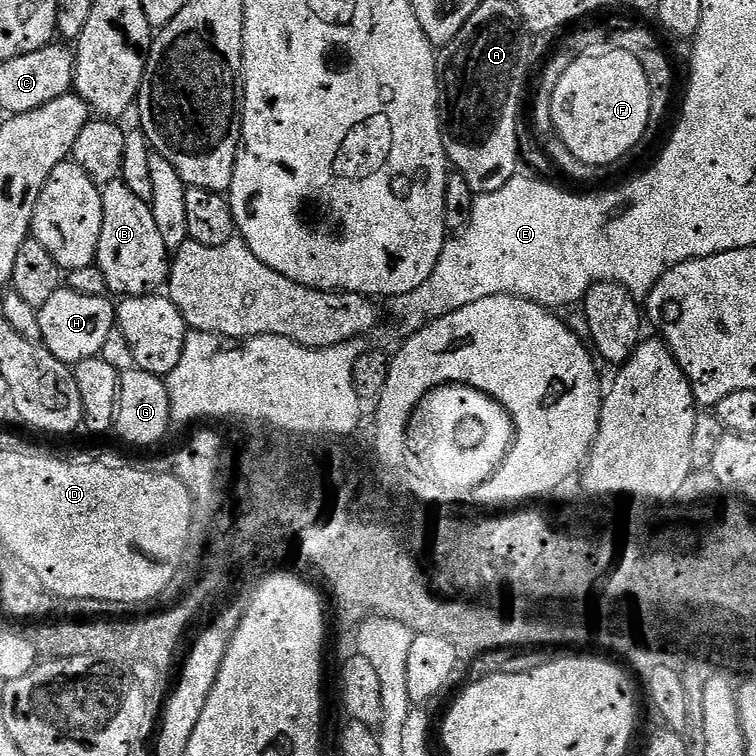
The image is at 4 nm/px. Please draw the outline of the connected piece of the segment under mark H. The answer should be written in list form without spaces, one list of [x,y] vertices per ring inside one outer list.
[[[61,287],[38,310],[36,324],[48,352],[64,366],[79,366],[85,360],[94,360],[108,344],[108,335],[114,332],[114,308],[100,296],[87,296],[84,292],[71,292]]]

